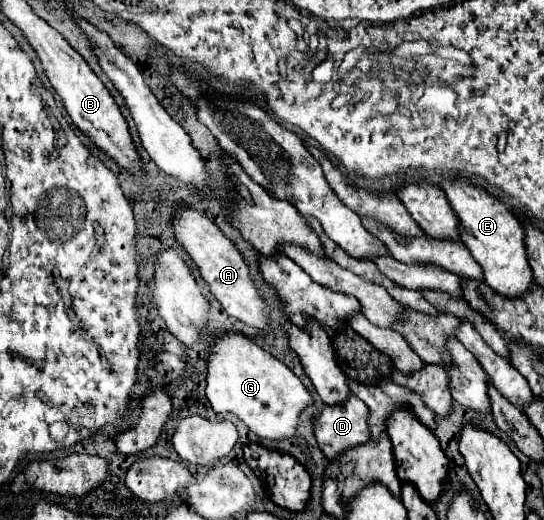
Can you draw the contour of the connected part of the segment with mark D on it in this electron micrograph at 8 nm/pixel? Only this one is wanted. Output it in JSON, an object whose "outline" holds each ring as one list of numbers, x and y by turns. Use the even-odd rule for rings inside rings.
{"outline":[[357,396,347,404,325,406,315,420,315,438,331,462,335,462,345,450,371,440,367,418,369,410]]}

